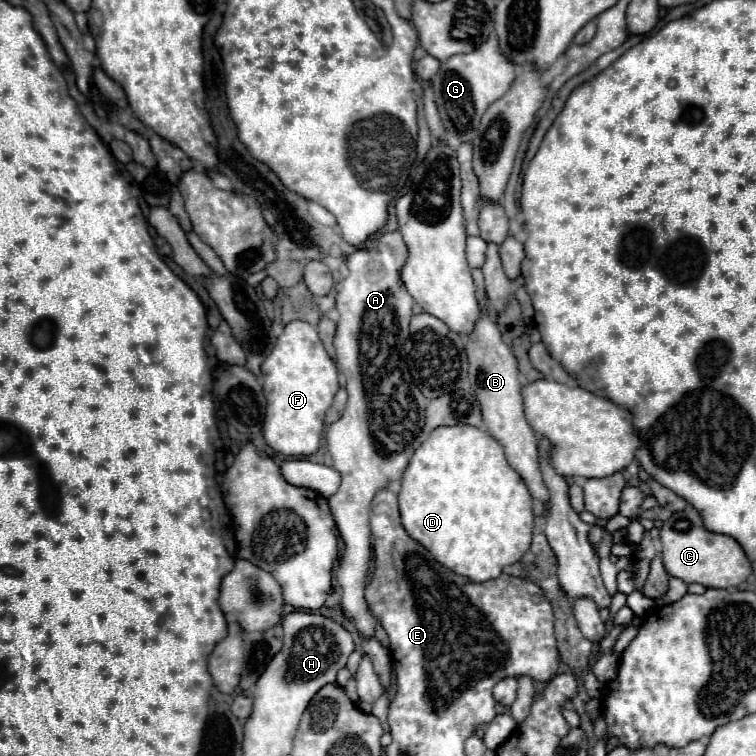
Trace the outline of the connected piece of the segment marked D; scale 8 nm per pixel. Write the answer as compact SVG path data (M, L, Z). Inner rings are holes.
M439 426L429 434L411 456L401 478L399 510L403 528L411 538L421 542L437 562L473 582L497 578L503 566L519 562L531 544L533 498L523 478L509 466L503 446L491 434L475 426Z

